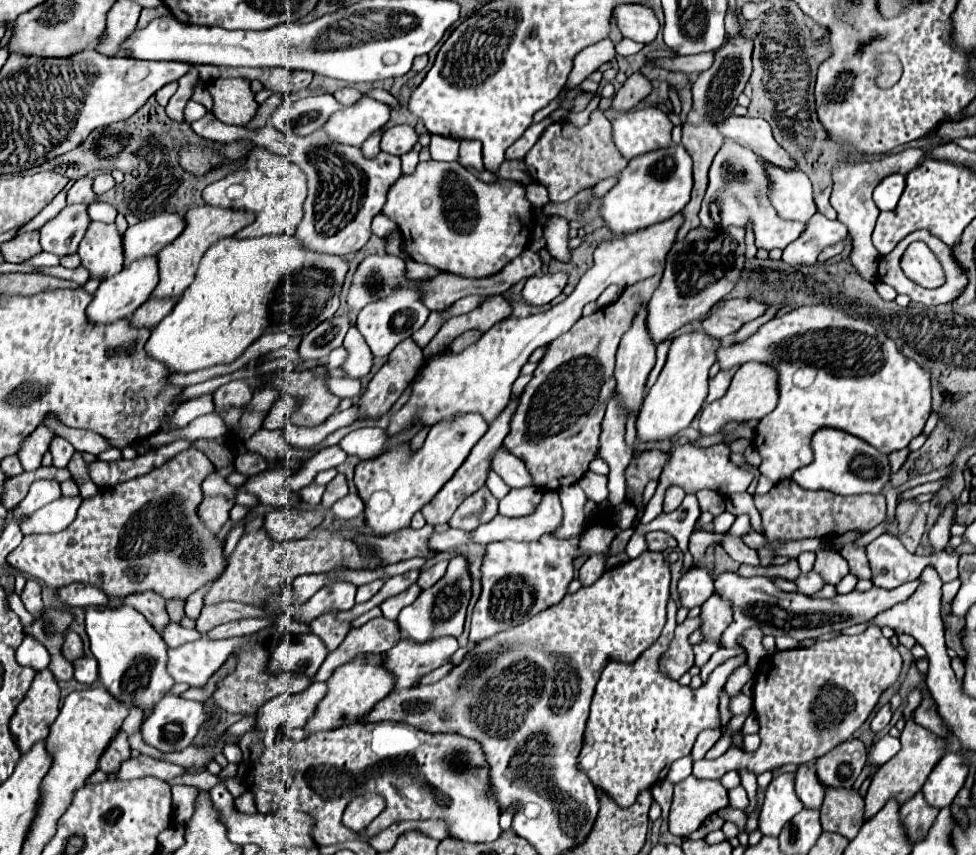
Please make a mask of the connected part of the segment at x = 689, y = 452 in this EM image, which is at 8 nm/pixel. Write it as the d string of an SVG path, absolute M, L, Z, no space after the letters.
M689 443L687 445L675 445L669 451L669 461L665 463L663 473L659 477L659 487L657 487L655 495L651 497L651 501L647 503L647 509L645 509L645 515L643 515L641 523L647 525L655 517L661 515L663 495L665 495L669 485L679 485L687 493L697 493L699 489L715 489L715 491L723 491L723 495L731 495L731 493L747 491L751 481L753 481L753 473L751 471L745 471L745 469L733 465L729 459L723 457L723 443L707 447L707 449L697 449L697 447L689 445Z

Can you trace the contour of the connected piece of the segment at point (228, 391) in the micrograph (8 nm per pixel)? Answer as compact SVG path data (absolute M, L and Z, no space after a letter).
M231 381L227 385L221 385L215 393L213 393L213 403L215 403L215 413L221 409L229 409L229 407L245 407L253 397L253 391L249 389L249 385L245 381Z

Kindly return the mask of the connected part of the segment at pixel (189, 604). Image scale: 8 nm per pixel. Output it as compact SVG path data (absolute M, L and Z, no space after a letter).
M217 579L215 581L211 581L211 583L207 583L207 585L204 585L188 597L184 607L184 612L189 618L195 620L198 619L200 612L203 608L204 596L211 588L211 585L213 585L213 583L215 583L216 581Z

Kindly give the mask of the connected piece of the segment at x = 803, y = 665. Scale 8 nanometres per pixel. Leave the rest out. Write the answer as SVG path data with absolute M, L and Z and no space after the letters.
M867 627L863 633L847 637L839 635L831 641L817 641L811 647L799 647L791 651L779 651L769 657L765 657L755 673L755 689L753 689L753 707L759 721L759 735L761 735L761 747L753 753L745 753L739 749L727 749L721 757L707 761L695 761L693 763L693 775L697 779L719 779L727 771L733 769L749 769L751 773L759 775L763 771L775 771L787 763L803 765L813 759L819 759L839 743L847 741L853 731L857 731L863 721L869 717L873 707L877 705L881 693L899 677L901 673L901 655L897 649L889 643L889 639L883 637L881 627Z

